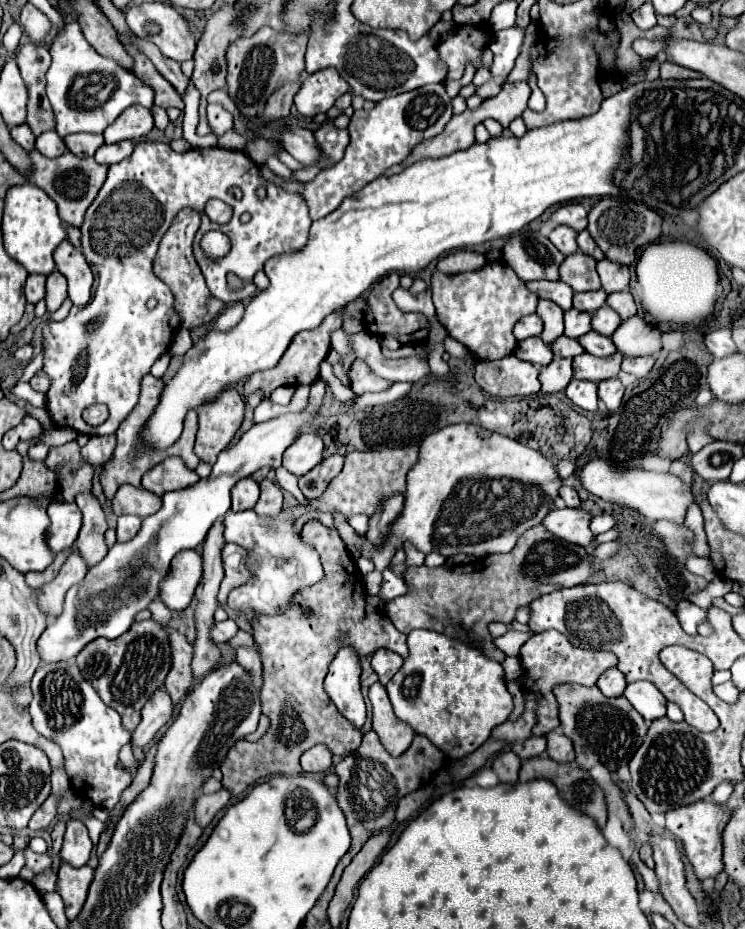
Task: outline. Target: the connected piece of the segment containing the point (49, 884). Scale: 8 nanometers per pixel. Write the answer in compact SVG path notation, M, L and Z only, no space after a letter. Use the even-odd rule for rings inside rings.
M47 868L47 872L35 874L33 884L35 884L41 892L53 892L53 890L55 890L55 878L51 878L51 874L53 874L51 868Z

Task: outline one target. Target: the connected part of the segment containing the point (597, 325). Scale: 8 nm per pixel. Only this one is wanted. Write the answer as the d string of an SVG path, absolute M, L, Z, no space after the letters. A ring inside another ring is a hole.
M601 306L599 310L593 312L593 330L603 336L611 336L619 328L619 324L621 324L619 314L609 306Z

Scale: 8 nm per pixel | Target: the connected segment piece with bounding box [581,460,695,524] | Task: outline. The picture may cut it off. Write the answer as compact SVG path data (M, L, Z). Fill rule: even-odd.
M605 460L587 462L581 470L581 482L591 494L607 502L637 510L639 514L651 520L669 520L675 524L683 524L687 508L695 502L691 486L683 484L683 480L679 480L673 474L659 474L647 470L617 470Z

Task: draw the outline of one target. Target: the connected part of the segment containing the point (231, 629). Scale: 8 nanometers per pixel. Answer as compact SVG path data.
M227 618L227 620L223 620L223 622L215 622L215 626L213 626L213 630L211 630L211 638L213 638L215 642L229 642L237 632L239 632L237 622L231 620L231 618Z

